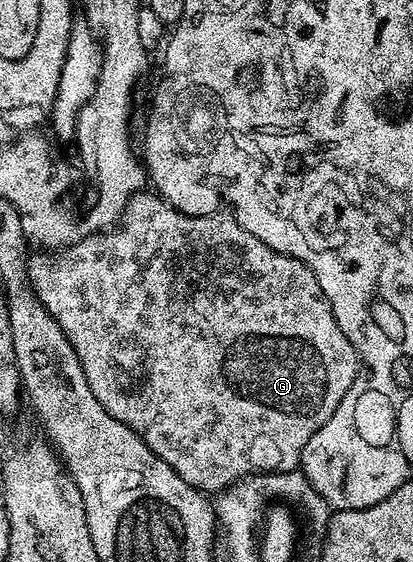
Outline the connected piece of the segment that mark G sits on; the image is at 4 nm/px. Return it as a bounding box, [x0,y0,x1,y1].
[27,191,360,495]

